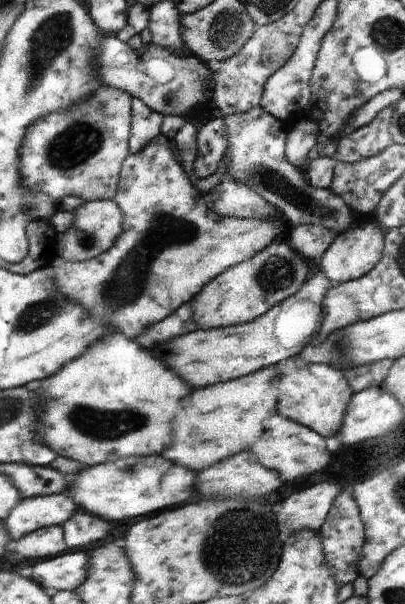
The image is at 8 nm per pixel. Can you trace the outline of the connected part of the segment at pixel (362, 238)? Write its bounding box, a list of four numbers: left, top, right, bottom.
[318,221,383,285]

